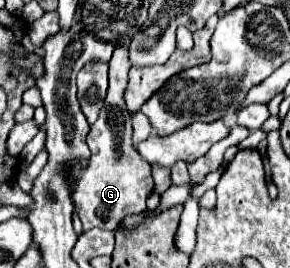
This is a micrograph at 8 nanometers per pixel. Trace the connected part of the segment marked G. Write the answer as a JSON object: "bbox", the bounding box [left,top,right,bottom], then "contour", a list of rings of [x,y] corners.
{"bbox":[70,45,154,231],"contour":[[[118,45],[110,59],[110,87],[104,101],[104,109],[94,125],[90,125],[88,147],[90,159],[86,167],[70,169],[70,193],[74,207],[78,209],[78,217],[84,225],[84,231],[94,227],[114,231],[126,215],[142,213],[146,209],[146,199],[154,189],[152,169],[132,145],[132,113],[126,109],[124,93],[128,87],[128,47]]]}

